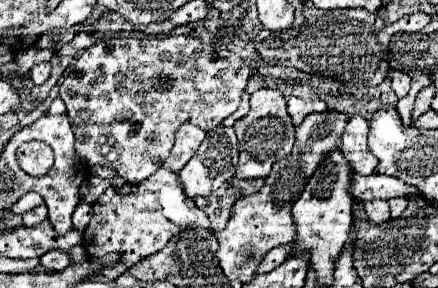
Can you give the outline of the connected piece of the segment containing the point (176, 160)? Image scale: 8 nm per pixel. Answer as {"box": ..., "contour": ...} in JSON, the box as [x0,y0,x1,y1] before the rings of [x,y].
{"box":[163,123,207,173],"contour":[[[189,123],[181,125],[181,129],[177,131],[177,137],[175,137],[175,145],[171,149],[171,155],[167,157],[163,167],[169,171],[175,171],[175,173],[181,171],[183,165],[197,153],[205,135],[207,133],[195,125],[189,125]]]}

